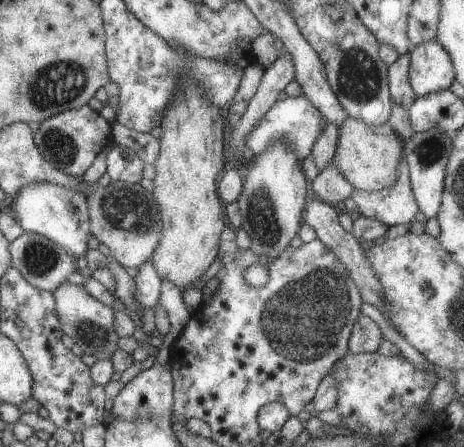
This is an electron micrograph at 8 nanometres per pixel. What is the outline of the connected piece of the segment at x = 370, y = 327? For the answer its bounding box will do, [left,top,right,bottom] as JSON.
[348,314,383,354]

